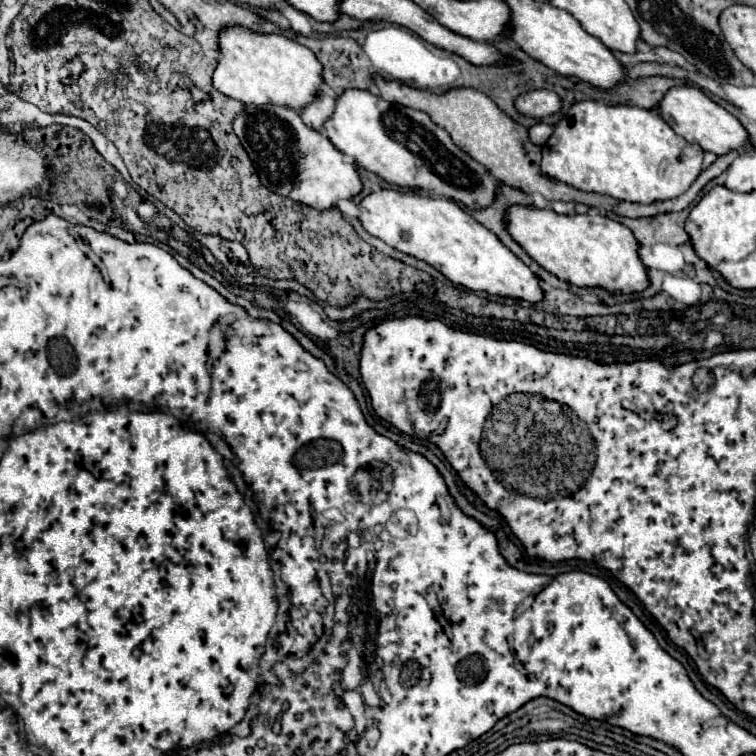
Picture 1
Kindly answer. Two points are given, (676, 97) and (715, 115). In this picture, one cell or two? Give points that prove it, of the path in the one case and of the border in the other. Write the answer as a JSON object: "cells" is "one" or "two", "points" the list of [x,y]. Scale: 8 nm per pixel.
{"cells":"one","points":[[693,113]]}

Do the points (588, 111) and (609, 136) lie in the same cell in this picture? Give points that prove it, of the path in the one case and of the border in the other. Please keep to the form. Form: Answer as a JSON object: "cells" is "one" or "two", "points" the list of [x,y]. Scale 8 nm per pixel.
{"cells":"one","points":[[602,128]]}

